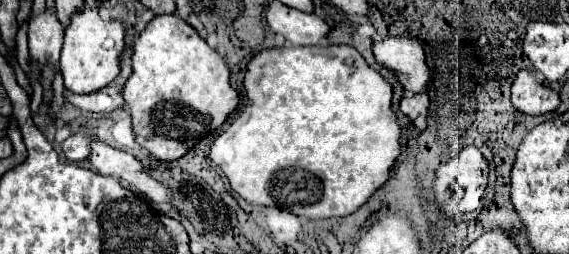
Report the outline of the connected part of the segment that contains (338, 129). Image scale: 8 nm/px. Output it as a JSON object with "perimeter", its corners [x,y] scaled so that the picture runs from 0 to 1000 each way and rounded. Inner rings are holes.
{"perimeter":[[[497,181],[497,189],[469,189],[459,197],[452,220],[441,228],[434,252],[434,283],[427,307],[427,339],[434,354],[434,417],[431,433],[392,512],[378,559],[371,567],[367,622],[395,677],[402,701],[406,740],[427,772],[434,795],[452,803],[452,811],[483,811],[508,827],[522,850],[543,858],[543,866],[561,866],[561,858],[585,858],[585,850],[613,850],[620,843],[631,811],[638,811],[649,772],[680,717],[684,669],[691,638],[698,630],[705,575],[701,575],[701,535],[705,504],[698,488],[698,457],[687,433],[687,331],[670,307],[641,236],[638,220],[620,189],[620,181]]]}

